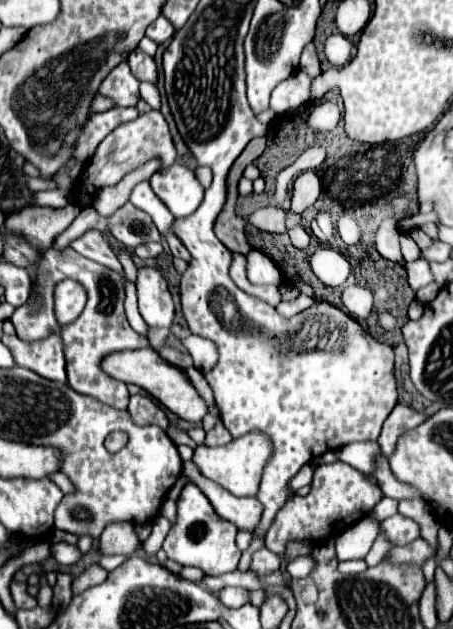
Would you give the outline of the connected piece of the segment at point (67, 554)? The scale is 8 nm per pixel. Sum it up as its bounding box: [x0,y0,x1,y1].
[51,541,82,565]

